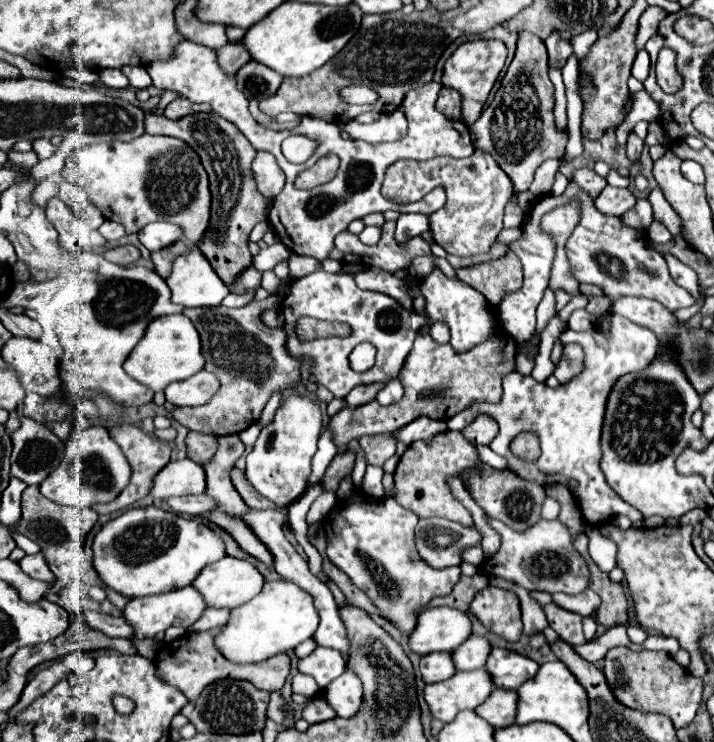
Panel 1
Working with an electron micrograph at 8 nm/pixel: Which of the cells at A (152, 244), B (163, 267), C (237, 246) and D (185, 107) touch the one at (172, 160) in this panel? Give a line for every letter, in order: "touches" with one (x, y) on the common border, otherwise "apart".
A: touches (164, 220)
B: touches (186, 243)
C: touches (201, 165)
D: apart

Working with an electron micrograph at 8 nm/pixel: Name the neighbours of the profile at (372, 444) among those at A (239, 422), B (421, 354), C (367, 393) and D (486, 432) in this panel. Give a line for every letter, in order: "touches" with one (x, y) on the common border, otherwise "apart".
A: apart
B: touches (373, 434)
C: apart
D: apart

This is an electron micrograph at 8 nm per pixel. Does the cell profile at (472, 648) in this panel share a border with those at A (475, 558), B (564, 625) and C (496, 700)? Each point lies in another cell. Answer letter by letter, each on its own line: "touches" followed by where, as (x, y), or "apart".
A: apart
B: apart
C: apart

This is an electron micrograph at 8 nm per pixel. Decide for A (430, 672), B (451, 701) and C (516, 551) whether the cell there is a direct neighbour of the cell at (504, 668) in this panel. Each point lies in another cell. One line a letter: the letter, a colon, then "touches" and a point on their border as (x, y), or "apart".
A: apart
B: touches (489, 676)
C: apart

